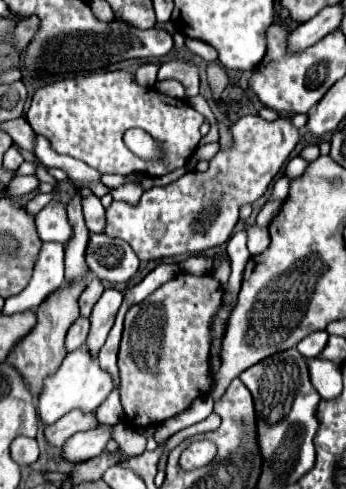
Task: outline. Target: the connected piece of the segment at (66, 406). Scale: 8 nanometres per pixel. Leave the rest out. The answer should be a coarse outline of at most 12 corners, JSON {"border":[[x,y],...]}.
{"border":[[87,346],[45,380],[45,424],[73,408],[95,412],[115,388]]}

